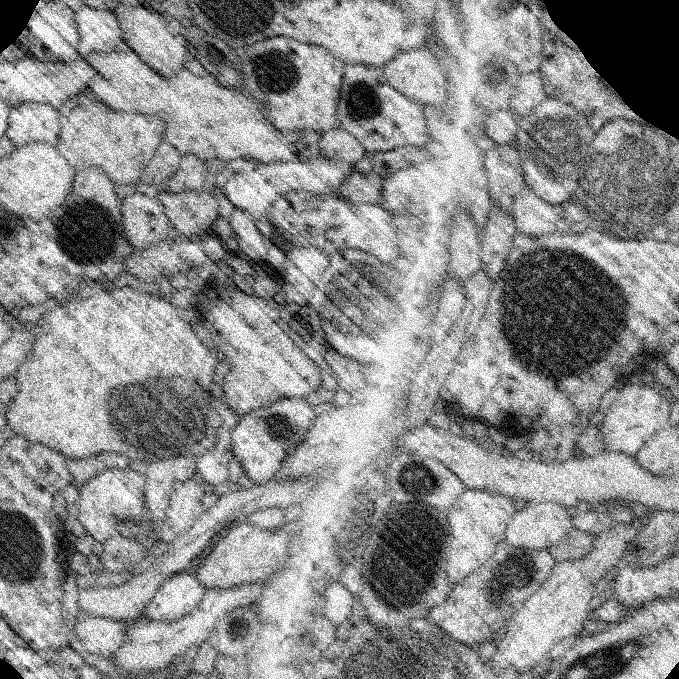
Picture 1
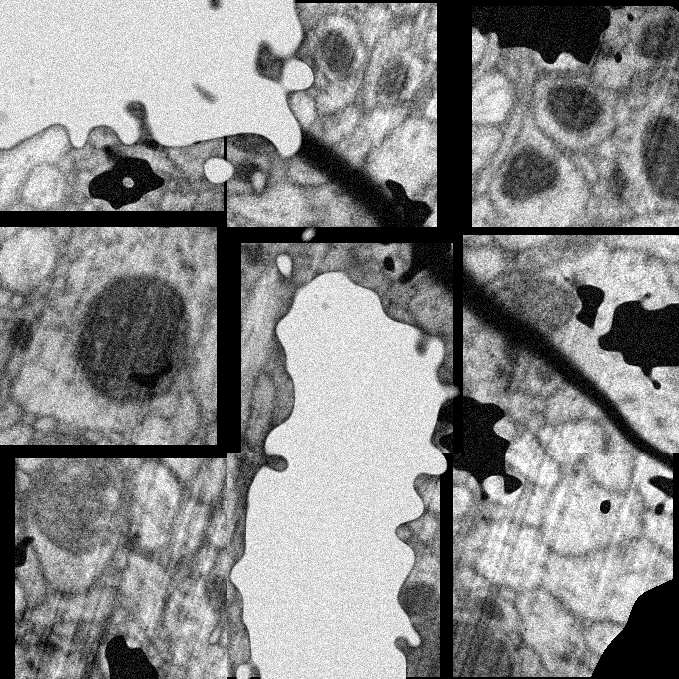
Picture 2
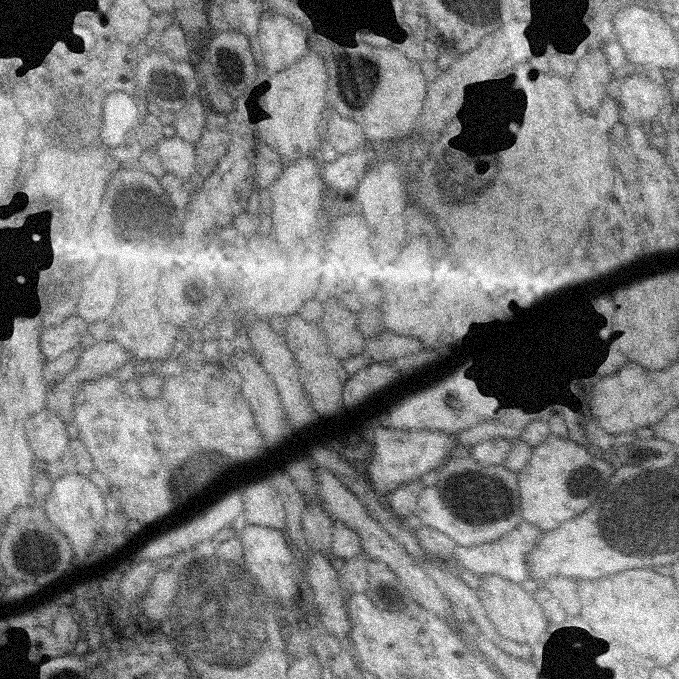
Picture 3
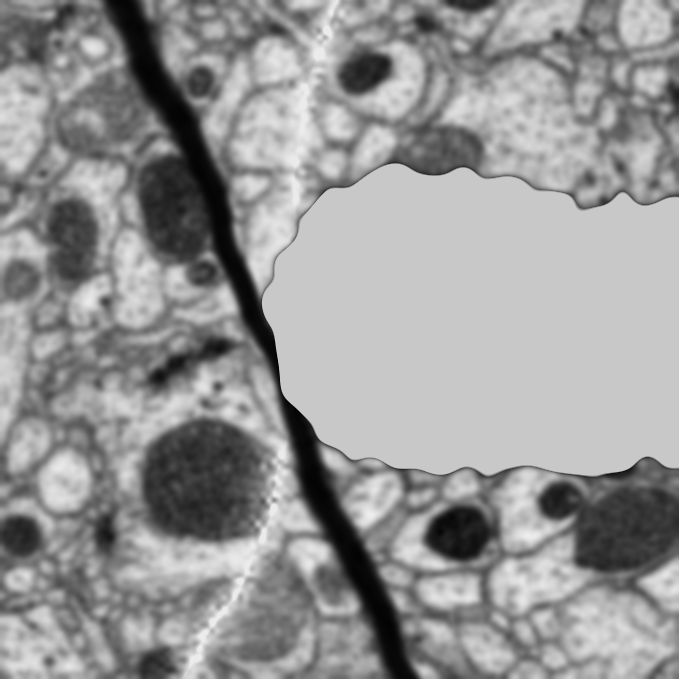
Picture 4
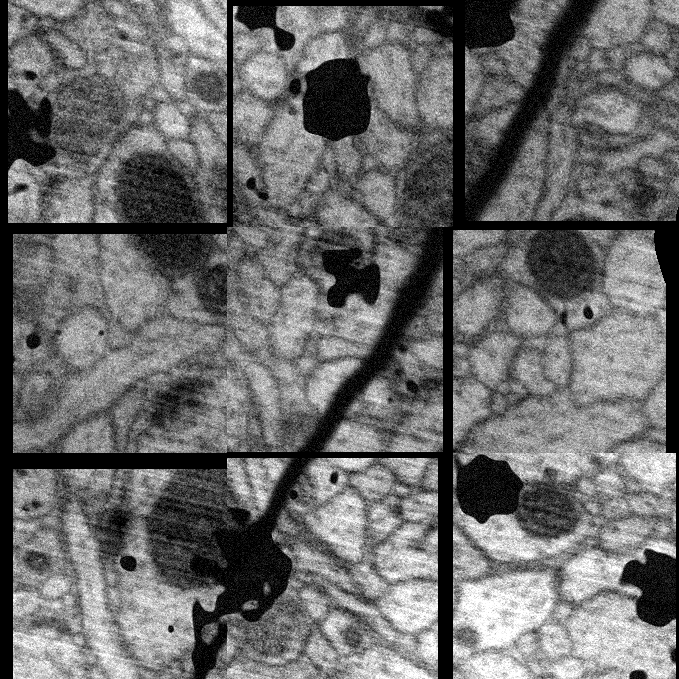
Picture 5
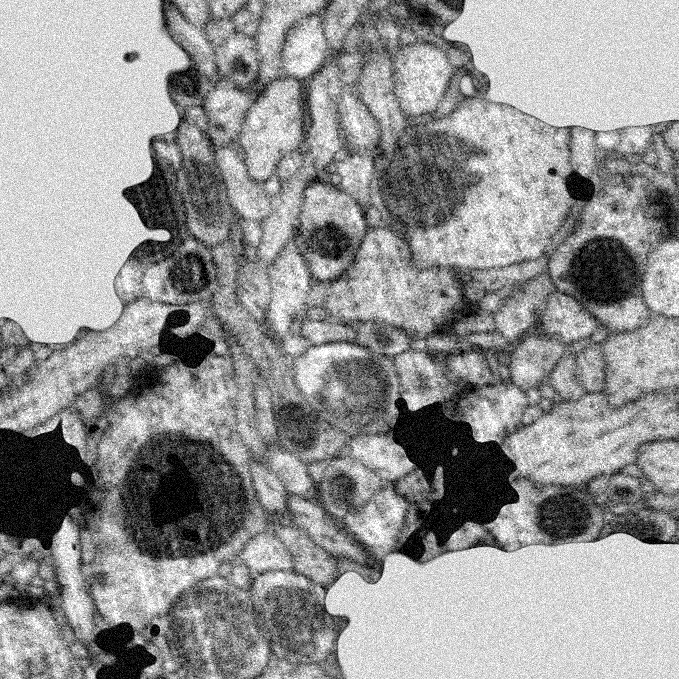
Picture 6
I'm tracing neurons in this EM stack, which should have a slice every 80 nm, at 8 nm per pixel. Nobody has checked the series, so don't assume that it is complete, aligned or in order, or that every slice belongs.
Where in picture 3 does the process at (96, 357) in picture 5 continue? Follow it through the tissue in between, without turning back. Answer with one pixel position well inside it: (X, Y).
(98, 298)

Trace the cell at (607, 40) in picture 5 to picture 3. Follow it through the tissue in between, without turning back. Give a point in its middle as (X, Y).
(648, 41)

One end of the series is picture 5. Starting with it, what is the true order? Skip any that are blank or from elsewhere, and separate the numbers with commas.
5, 6, 1, 4, 2, 3

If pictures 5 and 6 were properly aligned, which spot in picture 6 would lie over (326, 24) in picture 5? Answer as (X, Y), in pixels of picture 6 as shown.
(306, 11)

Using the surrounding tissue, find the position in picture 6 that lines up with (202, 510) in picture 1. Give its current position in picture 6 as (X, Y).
(340, 130)

